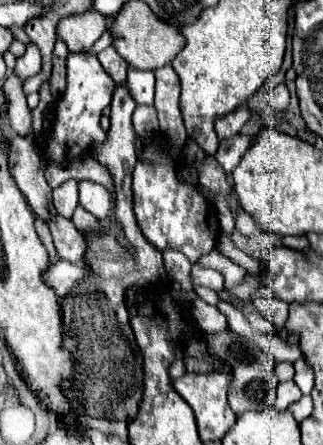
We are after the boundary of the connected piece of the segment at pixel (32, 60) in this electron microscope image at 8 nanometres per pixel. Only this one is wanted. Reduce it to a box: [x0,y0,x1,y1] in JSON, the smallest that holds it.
[17,44,41,74]

